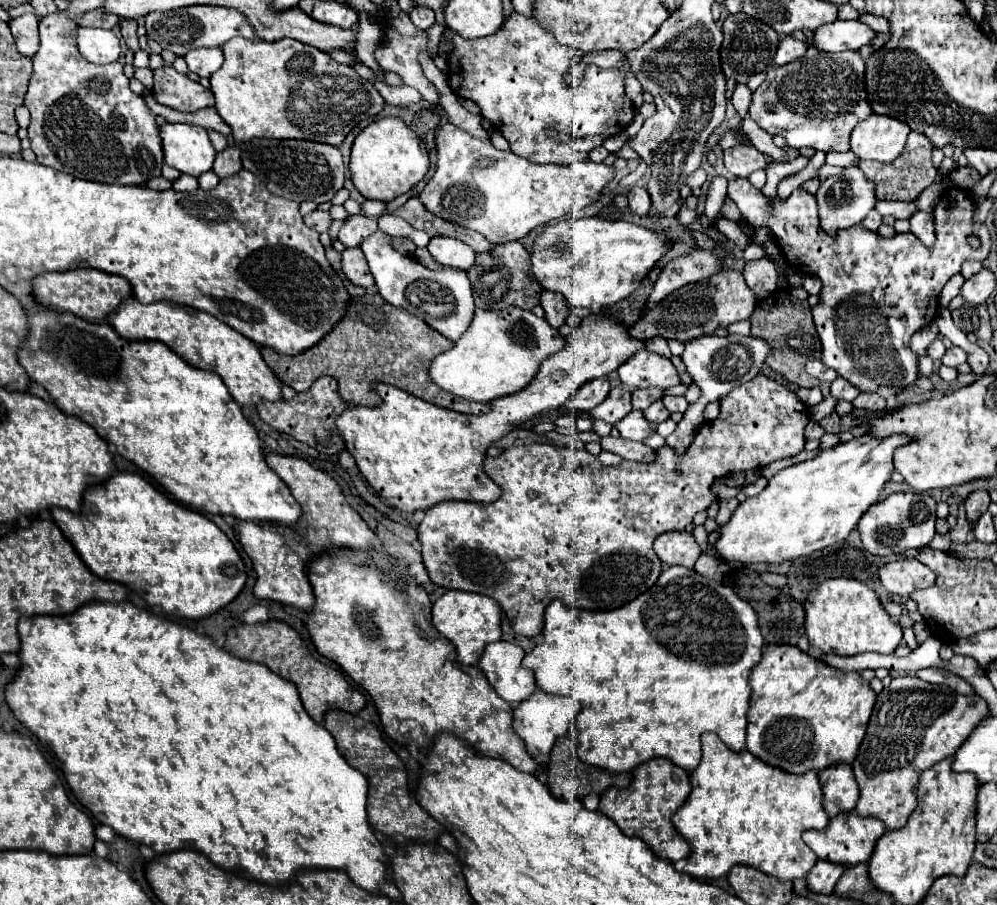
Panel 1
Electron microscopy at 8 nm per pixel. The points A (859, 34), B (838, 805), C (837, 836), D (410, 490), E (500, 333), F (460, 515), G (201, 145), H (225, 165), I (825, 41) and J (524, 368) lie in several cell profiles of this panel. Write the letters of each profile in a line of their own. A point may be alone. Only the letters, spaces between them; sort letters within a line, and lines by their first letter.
A I
B
C
D
E J
F
G
H

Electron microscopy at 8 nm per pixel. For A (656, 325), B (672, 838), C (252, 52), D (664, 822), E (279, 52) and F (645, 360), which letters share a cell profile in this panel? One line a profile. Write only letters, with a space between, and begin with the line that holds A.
A
B D
C E
F

